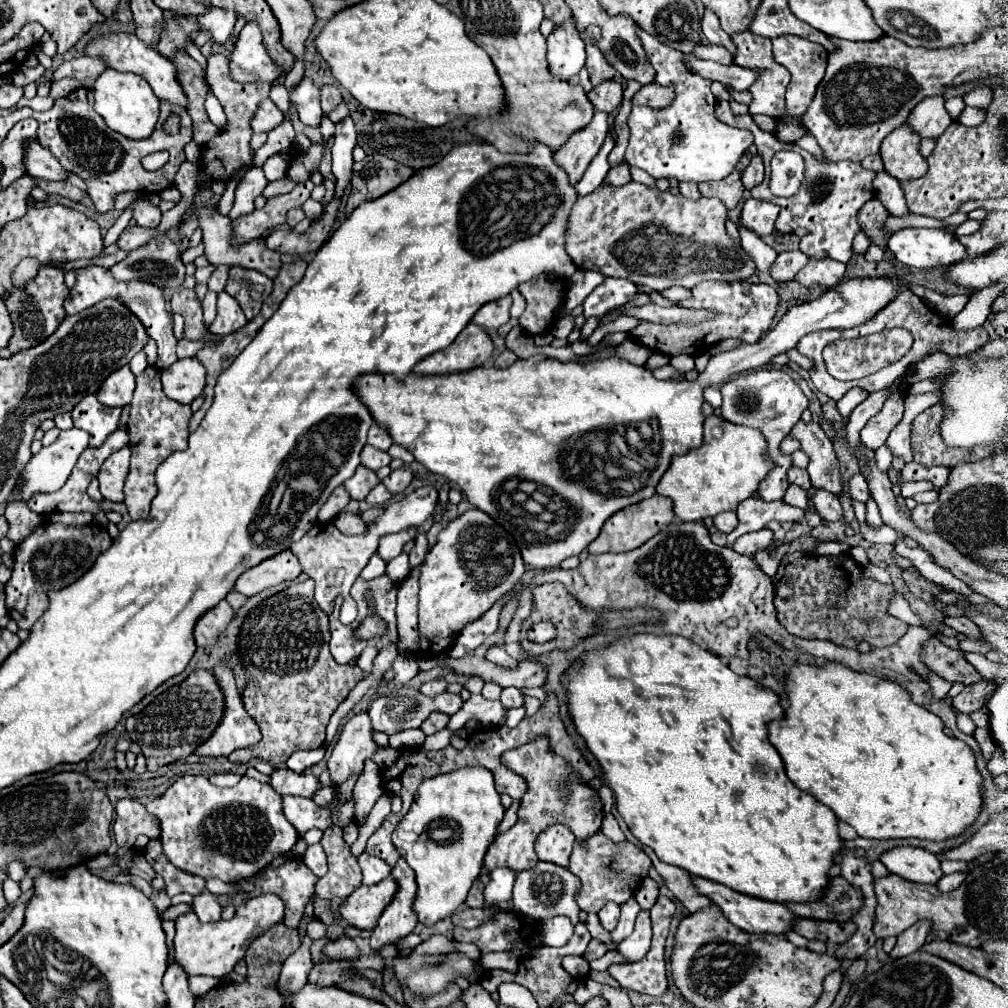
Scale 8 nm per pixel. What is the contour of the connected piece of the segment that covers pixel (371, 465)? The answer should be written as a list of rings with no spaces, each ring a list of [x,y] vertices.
[[[370,445],[364,447],[360,457],[362,457],[362,465],[368,467],[370,471],[378,471],[380,467],[384,467],[384,465],[388,465],[392,461],[388,453],[384,453],[384,451],[376,449],[376,447],[370,447]]]

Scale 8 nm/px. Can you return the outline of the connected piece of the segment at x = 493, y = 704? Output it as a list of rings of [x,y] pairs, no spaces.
[[[472,693],[470,699],[464,701],[462,709],[458,713],[450,715],[450,721],[448,721],[446,729],[458,731],[470,719],[478,719],[482,725],[500,727],[504,723],[504,713],[506,713],[506,709],[502,707],[500,701],[486,701],[482,695],[474,695]]]

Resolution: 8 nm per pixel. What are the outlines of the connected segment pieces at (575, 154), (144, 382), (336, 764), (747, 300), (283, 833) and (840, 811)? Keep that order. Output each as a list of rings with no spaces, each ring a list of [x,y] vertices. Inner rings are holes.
[[[596,111],[588,127],[576,131],[576,135],[572,135],[572,139],[568,139],[568,143],[564,143],[560,151],[556,151],[556,161],[566,169],[570,183],[576,185],[580,181],[588,163],[602,147],[606,131],[608,131],[608,115]]]
[[[148,367],[142,375],[136,377],[136,391],[134,399],[130,403],[130,419],[128,419],[128,435],[130,435],[130,449],[132,449],[132,461],[130,461],[130,473],[126,477],[124,485],[124,503],[128,507],[128,513],[132,521],[148,519],[150,517],[150,503],[156,497],[156,467],[170,457],[174,451],[184,451],[188,443],[188,421],[192,417],[190,405],[176,403],[174,399],[168,399],[160,385],[160,371],[156,367]]]
[[[366,713],[354,715],[342,727],[342,733],[328,759],[332,785],[340,787],[352,775],[358,777],[362,773],[362,763],[367,759],[376,762],[380,769],[386,769],[396,761],[398,755],[400,752],[392,747],[378,749],[378,745],[372,741],[372,725]]]
[[[704,281],[692,289],[692,299],[680,301],[682,307],[712,307],[718,311],[718,315],[712,321],[700,323],[700,325],[654,325],[654,323],[640,323],[634,331],[630,331],[630,337],[642,345],[646,345],[652,351],[660,351],[668,357],[682,355],[682,353],[694,353],[700,355],[702,349],[708,349],[710,345],[716,345],[722,339],[736,337],[744,343],[756,343],[772,325],[776,311],[780,307],[780,295],[774,287],[764,283],[750,283],[750,281],[736,281],[736,283],[712,283]]]
[[[184,775],[146,809],[160,821],[160,841],[170,863],[202,879],[234,883],[252,877],[298,841],[294,825],[284,817],[282,797],[268,783],[250,777],[234,787],[216,787],[206,777]]]
[[[828,661],[826,665],[800,665],[794,663],[792,671],[788,671],[786,679],[786,695],[788,695],[788,707],[784,709],[784,719],[776,719],[768,723],[768,739],[780,753],[786,773],[792,779],[796,787],[802,791],[814,795],[820,803],[830,807],[838,819],[848,821],[860,837],[872,837],[872,839],[896,839],[896,837],[920,837],[920,839],[930,839],[930,841],[940,841],[946,837],[960,835],[978,815],[978,809],[982,805],[982,777],[976,769],[976,759],[970,747],[954,737],[948,737],[944,733],[944,723],[940,721],[938,715],[930,713],[928,709],[912,703],[908,691],[904,691],[898,683],[880,679],[878,675],[868,675],[868,673],[856,673],[850,667],[844,667],[842,663],[832,663]]]

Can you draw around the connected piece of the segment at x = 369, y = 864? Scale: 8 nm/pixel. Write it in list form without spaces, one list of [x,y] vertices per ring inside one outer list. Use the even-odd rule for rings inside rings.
[[[366,851],[358,857],[358,863],[362,867],[362,875],[364,875],[362,883],[364,885],[380,883],[382,879],[386,879],[390,875],[390,867],[386,865],[386,861],[382,861],[380,857],[372,857]]]

